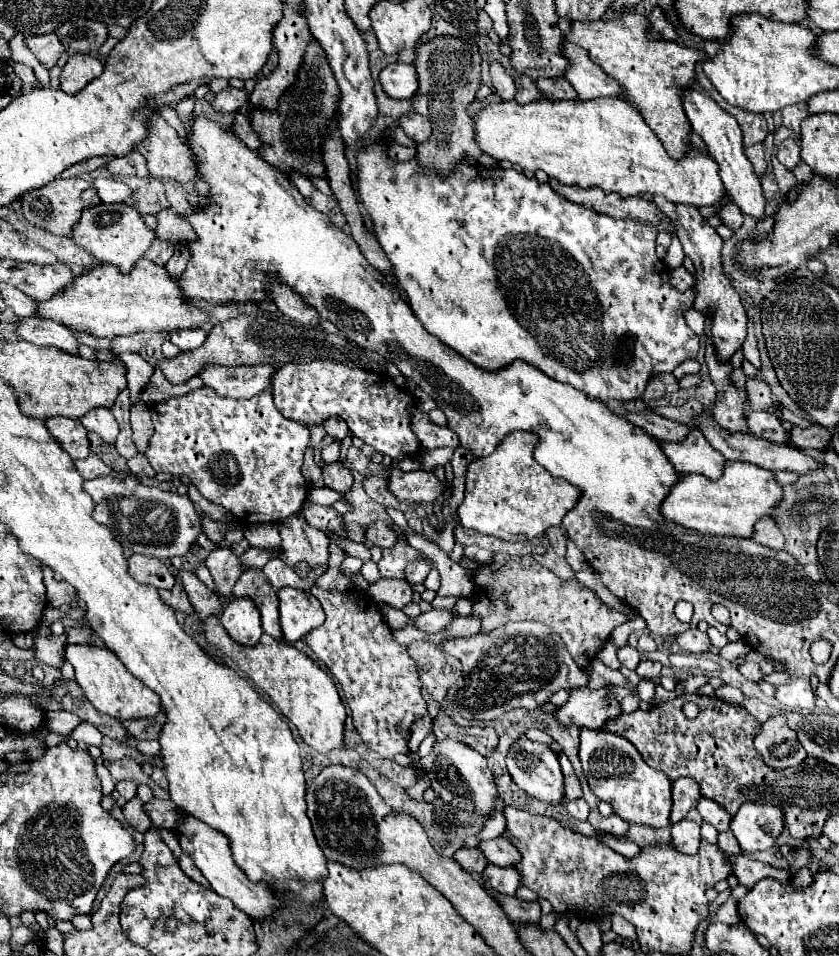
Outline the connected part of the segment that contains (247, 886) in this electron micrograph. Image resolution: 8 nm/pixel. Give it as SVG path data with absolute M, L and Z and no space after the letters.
M179 814L179 822L177 822L173 834L177 836L183 854L191 856L191 860L195 862L195 866L209 880L211 888L217 894L221 894L223 898L229 898L239 910L247 912L253 918L261 918L261 916L271 916L273 910L279 906L279 900L271 894L271 890L267 888L267 884L263 884L263 882L259 882L259 884L257 882L249 882L243 876L243 872L235 866L233 858L231 858L229 842L227 842L227 838L221 832L213 830L205 822L199 822L197 818L191 818L189 814Z

